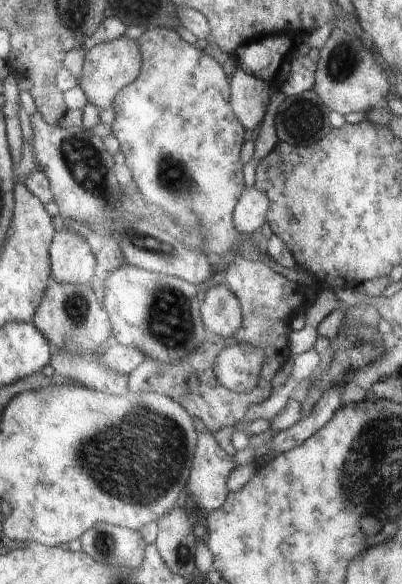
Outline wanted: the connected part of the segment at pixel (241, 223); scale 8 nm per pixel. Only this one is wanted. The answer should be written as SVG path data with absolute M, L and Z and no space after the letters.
M256 187L242 189L236 206L233 210L234 225L242 231L245 237L252 237L256 231L261 231L266 223L268 214L268 201L262 197Z

